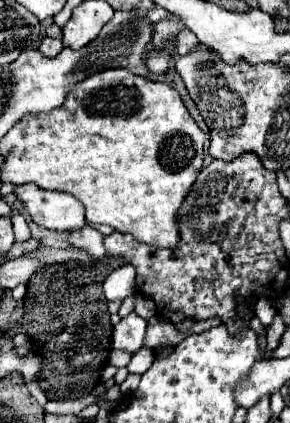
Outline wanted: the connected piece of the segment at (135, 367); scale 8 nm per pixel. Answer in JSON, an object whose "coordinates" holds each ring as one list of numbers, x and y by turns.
{"coordinates":[[143,348,142,353,140,351,132,356,130,363,128,363,128,367,126,367,128,373,138,373,138,375,142,375,142,373,154,363,156,358,154,350,150,350,151,355,147,356,143,356,144,351,146,351,146,349]]}

